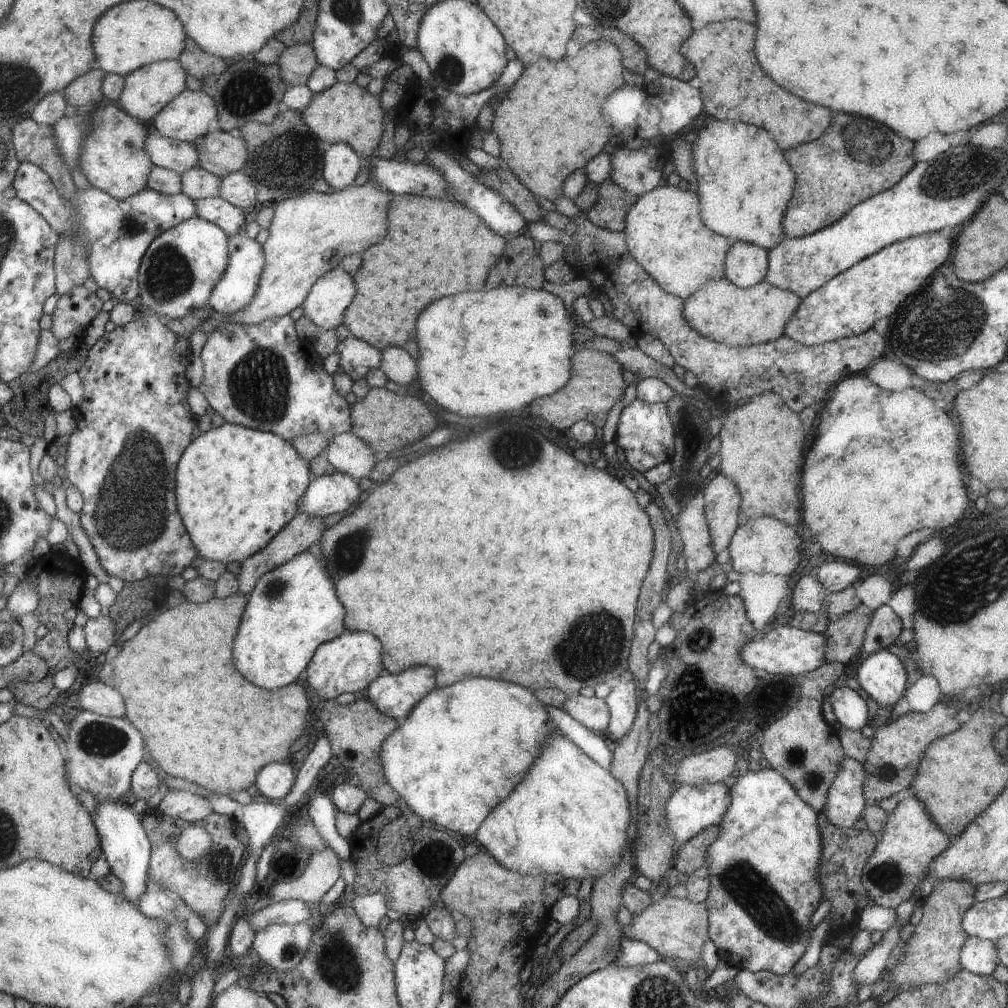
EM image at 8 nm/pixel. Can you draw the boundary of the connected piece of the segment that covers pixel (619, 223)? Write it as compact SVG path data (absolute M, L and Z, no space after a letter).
M604 180L598 185L598 200L585 213L592 224L610 231L624 231L626 212L636 203L638 195L630 194L616 186L612 180Z

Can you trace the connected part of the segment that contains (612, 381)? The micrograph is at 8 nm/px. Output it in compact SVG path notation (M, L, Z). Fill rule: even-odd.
M583 349L570 358L572 375L566 387L554 392L548 397L537 398L529 406L532 414L542 417L558 430L573 427L578 421L592 422L598 430L606 424L606 418L611 408L625 395L627 388L624 382L621 364L608 353L592 349Z

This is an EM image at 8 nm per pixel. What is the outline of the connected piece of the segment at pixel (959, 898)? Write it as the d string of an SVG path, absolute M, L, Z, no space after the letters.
M937 880L933 881L933 885L932 893L922 902L924 914L910 940L904 943L902 958L885 974L888 977L888 989L896 989L902 984L918 988L946 982L961 970L962 944L966 943L969 936L962 928L962 916L975 904L976 887L960 880Z

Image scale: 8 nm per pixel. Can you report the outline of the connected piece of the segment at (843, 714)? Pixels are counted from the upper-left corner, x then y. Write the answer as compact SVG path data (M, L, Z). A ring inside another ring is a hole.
M848 687L836 688L831 701L841 726L853 731L862 731L862 728L867 726L868 706L858 691Z

